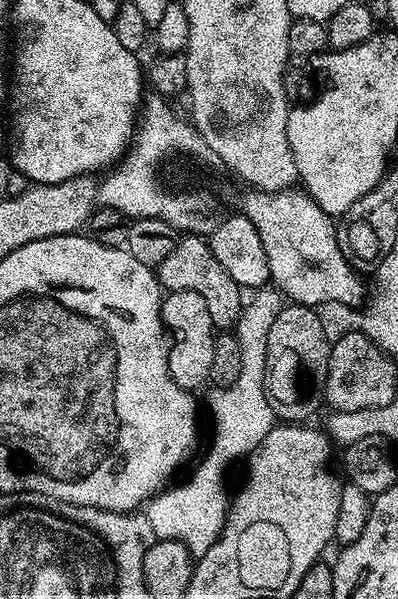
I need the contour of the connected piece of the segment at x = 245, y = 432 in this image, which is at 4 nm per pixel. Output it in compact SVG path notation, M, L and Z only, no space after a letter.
M272 287L257 289L245 300L234 326L234 336L242 355L242 371L238 371L238 379L234 379L234 383L211 390L208 413L212 416L212 438L208 441L208 450L200 466L185 479L184 485L176 485L173 489L165 487L147 502L146 515L156 538L180 541L193 558L203 557L204 552L218 540L224 526L224 468L235 457L251 454L274 426L274 414L264 393L262 362L268 348L268 332L281 308L281 294Z

